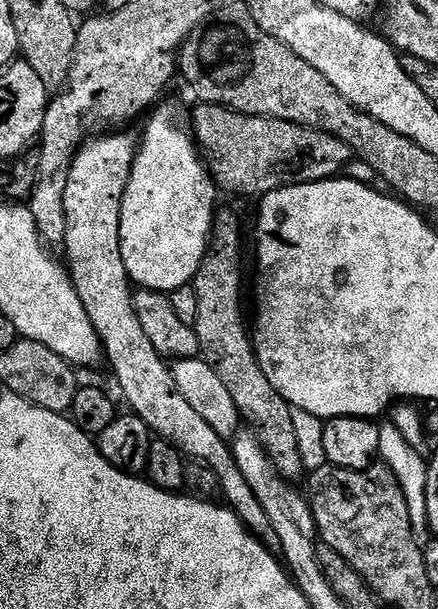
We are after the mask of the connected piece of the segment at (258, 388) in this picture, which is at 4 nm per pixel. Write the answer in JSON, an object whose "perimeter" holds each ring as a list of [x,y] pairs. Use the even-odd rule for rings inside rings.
{"perimeter":[[[217,209],[212,219],[212,230],[208,233],[208,247],[202,256],[202,264],[198,268],[196,277],[192,279],[190,285],[198,292],[198,320],[196,321],[196,335],[200,345],[199,357],[203,358],[210,368],[220,379],[222,384],[226,384],[230,397],[234,399],[234,404],[240,410],[240,417],[245,423],[250,425],[251,433],[262,444],[266,456],[278,468],[278,472],[283,478],[289,480],[303,479],[306,471],[302,464],[302,454],[298,452],[298,438],[294,433],[293,407],[266,380],[266,372],[262,372],[262,364],[258,364],[256,347],[252,345],[252,335],[250,326],[244,323],[244,302],[240,299],[240,276],[242,274],[242,256],[244,254],[244,234],[240,231],[240,218],[232,210]]]}

